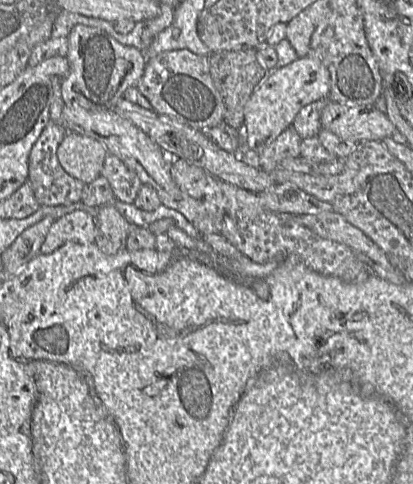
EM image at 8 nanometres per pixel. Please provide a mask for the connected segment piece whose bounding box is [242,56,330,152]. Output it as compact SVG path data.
M308 56L269 71L244 106L242 128L248 149L252 152L260 152L292 125L294 118L303 107L327 99L329 83L330 75L325 66Z

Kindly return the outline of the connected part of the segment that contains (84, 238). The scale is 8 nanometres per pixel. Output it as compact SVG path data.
M72 211L51 225L41 246L40 254L50 254L67 242L93 243L97 232L95 216L88 211Z

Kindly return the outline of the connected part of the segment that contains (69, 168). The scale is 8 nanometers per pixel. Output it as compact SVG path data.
M67 131L57 149L64 170L85 184L100 176L107 154L102 143L73 131Z

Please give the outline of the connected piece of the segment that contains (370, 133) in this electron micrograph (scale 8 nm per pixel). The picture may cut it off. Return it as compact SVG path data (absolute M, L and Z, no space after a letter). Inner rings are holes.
M328 102L320 121L322 130L353 142L382 141L395 131L387 115L376 106L346 106Z

